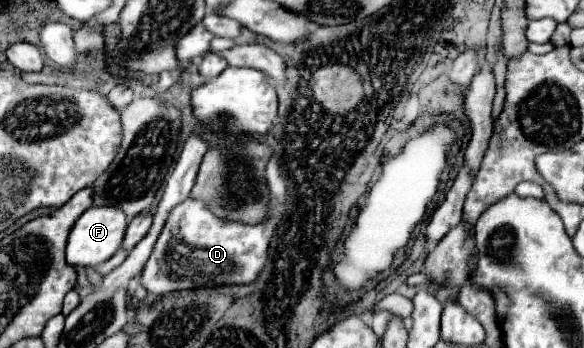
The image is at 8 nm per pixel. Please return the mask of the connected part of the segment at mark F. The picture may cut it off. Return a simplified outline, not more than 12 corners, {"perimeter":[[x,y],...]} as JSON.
{"perimeter":[[120,207],[86,209],[70,231],[66,261],[98,267],[120,249]]}

